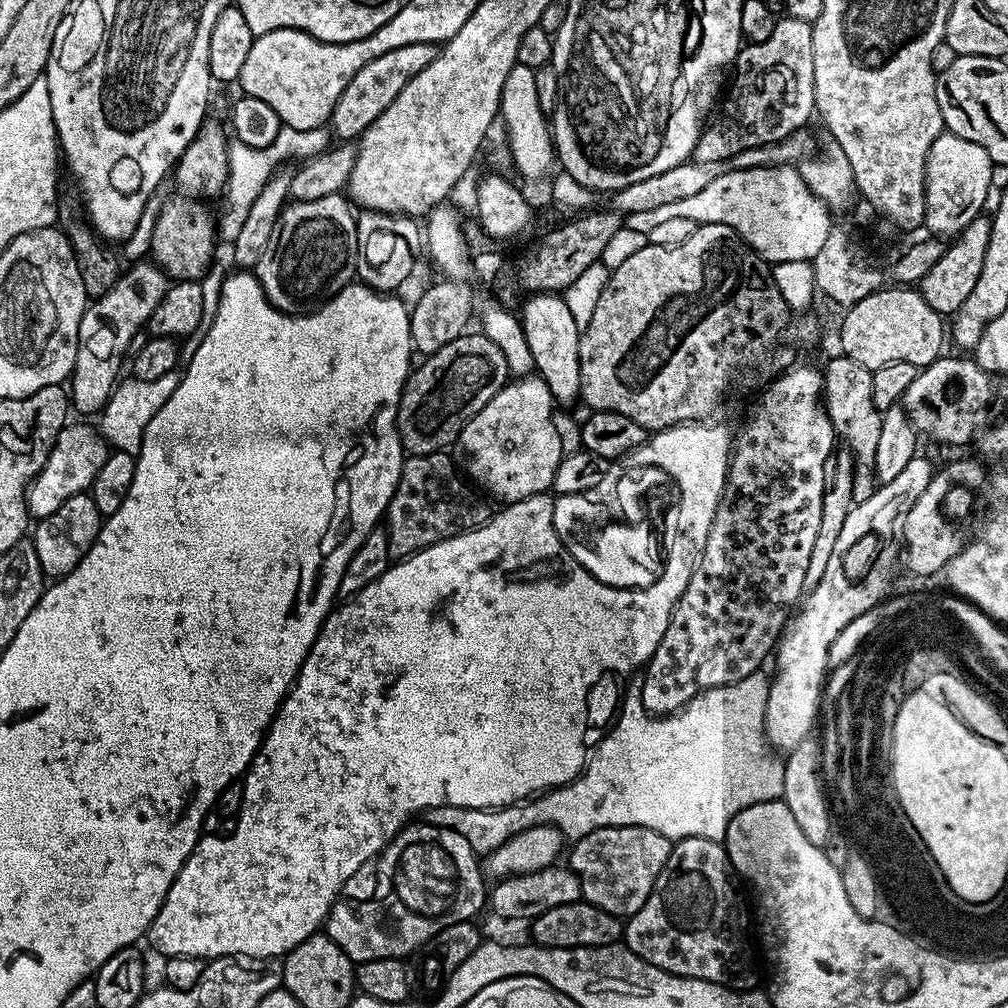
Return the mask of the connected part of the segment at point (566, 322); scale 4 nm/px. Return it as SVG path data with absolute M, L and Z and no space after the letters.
M532 294L522 311L526 346L534 358L534 369L544 379L553 401L560 406L577 403L580 394L580 359L578 346L582 329L574 322L570 306L560 294Z

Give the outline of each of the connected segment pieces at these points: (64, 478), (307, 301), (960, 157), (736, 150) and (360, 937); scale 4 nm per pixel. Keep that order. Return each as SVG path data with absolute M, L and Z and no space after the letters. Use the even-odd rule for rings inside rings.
M69 423L58 434L50 454L46 458L46 466L42 466L39 474L32 479L26 489L26 503L29 517L37 521L45 520L66 498L79 492L88 492L92 487L98 470L102 470L102 462L106 462L110 445L95 427L88 424Z
M340 194L313 200L292 200L285 204L270 234L270 242L266 242L266 250L262 250L254 269L266 298L279 312L289 312L291 316L311 312L357 279L356 259L360 247L356 216L351 210L349 201Z
M943 131L928 151L926 158L926 214L923 227L929 228L936 238L956 238L974 222L974 218L985 211L988 191L992 188L994 165L990 154L978 146L978 142L966 142L958 134Z
M790 15L777 19L770 38L757 44L749 43L741 47L734 61L736 77L731 77L732 89L727 89L723 97L724 109L715 113L716 121L703 129L697 140L694 153L695 163L722 162L734 154L742 154L742 150L750 150L754 146L766 146L786 138L790 134L801 131L804 124L816 112L814 98L814 46L812 45L812 25L807 20L799 20Z
M412 822L405 826L405 828L401 830L401 832L398 833L398 835L396 835L375 858L367 860L367 862L344 883L344 888L332 904L332 909L328 912L326 921L327 936L329 936L329 938L332 939L332 941L334 941L334 943L354 962L365 964L366 962L377 960L378 958L394 958L395 960L408 958L408 955L410 955L412 951L415 953L417 950L423 949L424 945L427 944L428 941L433 940L446 926L463 925L463 920L470 919L471 916L483 906L484 896L486 900L486 888L485 892L483 888L484 878L486 879L486 876L485 873L481 871L481 861L478 859L477 853L472 851L470 842L466 842L466 838L462 838L462 834L458 834L457 832L446 834L445 829L434 826L433 824L427 822L421 822L421 824L416 823L420 822ZM460 868L469 868L472 872L479 870L479 872L464 873Z

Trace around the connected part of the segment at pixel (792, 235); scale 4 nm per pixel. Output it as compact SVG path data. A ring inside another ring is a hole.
M792 166L779 168L747 168L746 170L729 170L724 172L710 186L691 198L682 198L682 202L669 202L666 206L658 206L654 210L638 210L629 212L623 217L623 227L638 230L641 234L649 234L653 228L669 221L670 218L692 219L699 226L701 224L725 224L733 228L760 259L769 265L778 263L798 262L799 260L813 261L818 250L826 243L826 236L830 234L834 225L834 216L827 205L815 196L806 184L799 171Z

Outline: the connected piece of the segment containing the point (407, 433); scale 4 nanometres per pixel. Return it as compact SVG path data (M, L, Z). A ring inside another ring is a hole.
M482 334L459 336L423 363L404 383L396 415L396 429L400 431L404 451L413 456L451 449L466 422L470 422L510 380L506 354Z

